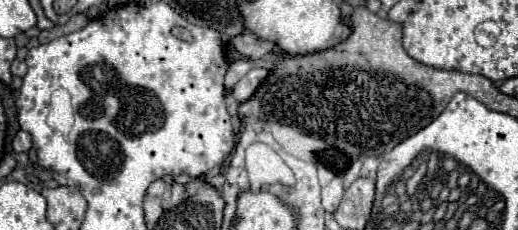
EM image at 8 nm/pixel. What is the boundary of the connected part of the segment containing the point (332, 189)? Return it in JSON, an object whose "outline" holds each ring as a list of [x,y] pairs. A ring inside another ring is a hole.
{"outline":[[[341,176],[333,178],[333,180],[323,188],[323,196],[321,196],[321,198],[323,198],[323,208],[333,214],[333,212],[337,210],[339,202],[341,202],[343,192],[345,192],[345,188],[343,188],[343,178],[341,178]]]}

